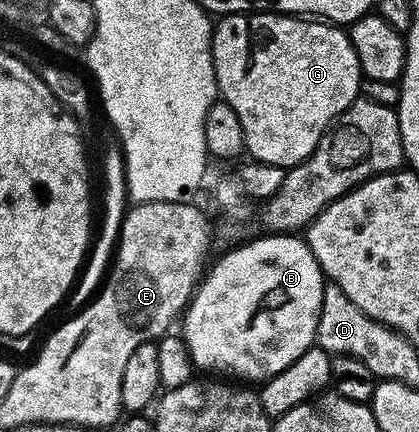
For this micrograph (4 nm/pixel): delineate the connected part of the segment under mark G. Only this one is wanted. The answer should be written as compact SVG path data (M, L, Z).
M225 16L212 34L212 61L219 95L238 114L247 155L258 164L297 168L311 158L329 128L362 96L362 73L351 35L343 27L312 18Z

